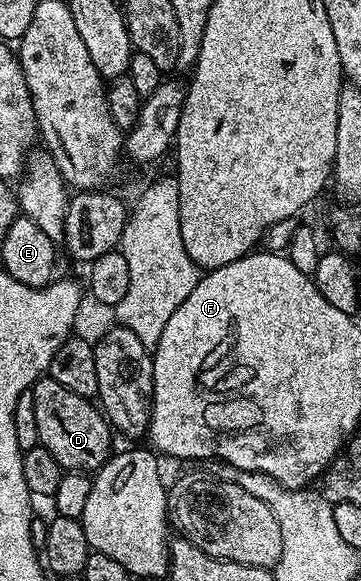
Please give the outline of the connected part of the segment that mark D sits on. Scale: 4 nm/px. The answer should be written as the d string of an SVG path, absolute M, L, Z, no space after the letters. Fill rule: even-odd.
M49 376L36 379L30 393L33 396L39 443L52 453L64 471L91 474L108 461L113 452L113 430L102 411L90 399L65 388Z

